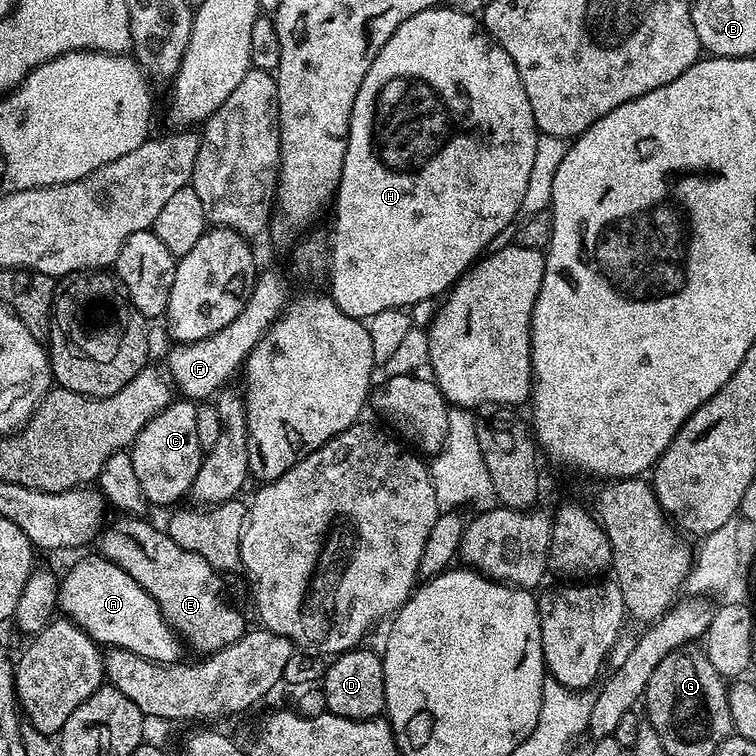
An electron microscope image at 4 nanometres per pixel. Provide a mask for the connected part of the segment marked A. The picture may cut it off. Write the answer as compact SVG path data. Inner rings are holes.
M99 554L80 560L59 581L59 611L74 621L92 640L108 648L130 650L159 664L174 664L181 659L182 641L164 621L154 598L114 562Z

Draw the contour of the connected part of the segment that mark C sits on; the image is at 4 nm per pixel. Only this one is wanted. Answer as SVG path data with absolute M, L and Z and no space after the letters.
M176 398L138 434L136 443L130 449L130 455L134 470L138 473L142 494L148 499L149 505L175 505L180 502L175 500L191 493L192 483L202 459L197 427L196 404L187 398Z

